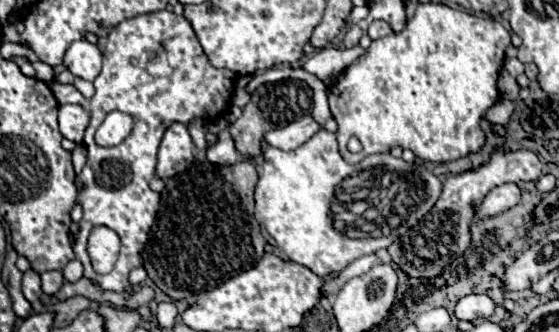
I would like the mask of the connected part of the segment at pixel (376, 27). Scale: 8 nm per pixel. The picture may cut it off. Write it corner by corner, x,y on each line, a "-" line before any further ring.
376,20
376,22
372,22
370,28
368,28
368,36
370,36
372,40
382,38
382,36
388,36
390,32
392,32
392,28
390,28
390,24
388,24
386,20

